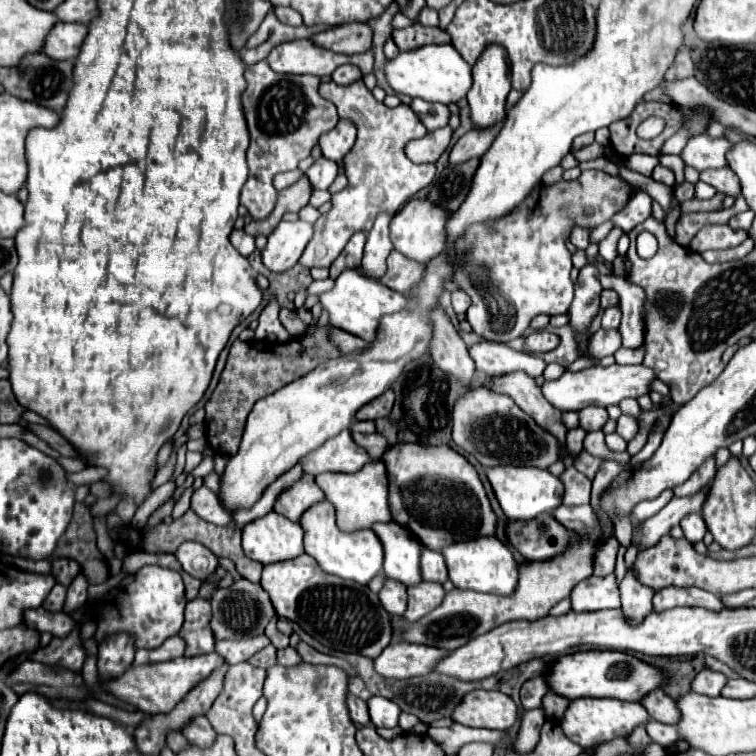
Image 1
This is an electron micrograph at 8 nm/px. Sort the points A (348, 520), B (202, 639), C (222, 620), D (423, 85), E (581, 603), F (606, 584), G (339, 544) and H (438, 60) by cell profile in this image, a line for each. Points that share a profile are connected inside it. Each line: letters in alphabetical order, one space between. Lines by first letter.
A
B
C
D H
E F
G

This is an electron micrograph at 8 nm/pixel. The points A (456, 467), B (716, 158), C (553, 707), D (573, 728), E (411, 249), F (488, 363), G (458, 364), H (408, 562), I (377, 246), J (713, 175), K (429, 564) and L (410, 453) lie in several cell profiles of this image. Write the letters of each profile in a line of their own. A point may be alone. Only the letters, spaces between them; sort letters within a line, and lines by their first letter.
A L
B
C
D
E
F
G
H
I
J
K

